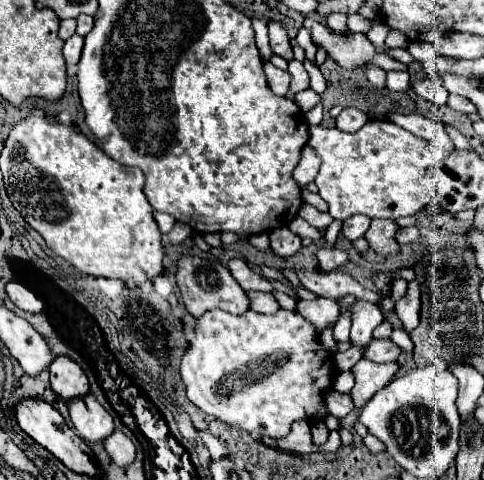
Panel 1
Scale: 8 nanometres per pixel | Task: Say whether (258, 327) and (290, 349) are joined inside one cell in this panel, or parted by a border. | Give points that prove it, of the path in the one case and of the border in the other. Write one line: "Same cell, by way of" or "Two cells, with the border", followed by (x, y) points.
Same cell, by way of (277, 333)

